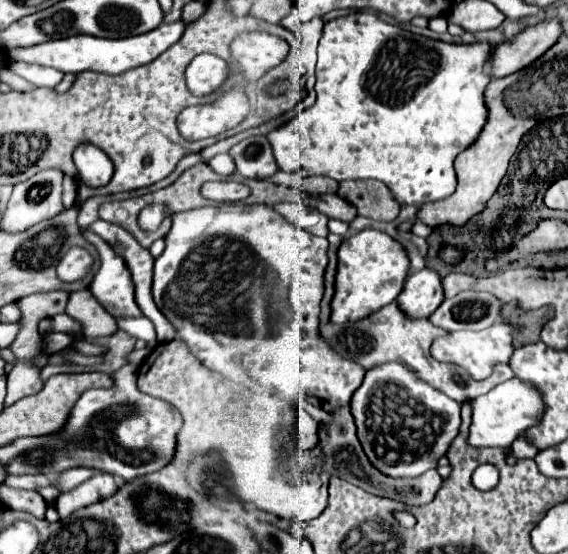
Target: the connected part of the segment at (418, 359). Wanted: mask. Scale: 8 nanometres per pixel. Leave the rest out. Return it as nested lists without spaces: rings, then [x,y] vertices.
[[[395,301],[389,303],[389,305],[385,305],[383,309],[379,309],[377,313],[369,315],[367,319],[357,321],[357,323],[345,323],[345,325],[331,325],[329,323],[329,325],[321,327],[321,337],[341,357],[353,359],[355,363],[359,363],[365,369],[373,369],[373,367],[383,365],[383,363],[399,361],[399,363],[407,365],[409,369],[413,369],[419,375],[419,379],[423,379],[425,383],[429,383],[433,389],[445,393],[447,397],[455,399],[457,403],[465,403],[465,401],[471,401],[473,397],[485,395],[495,385],[499,385],[499,383],[503,383],[503,381],[507,381],[507,379],[513,377],[509,365],[505,365],[505,363],[493,365],[491,377],[477,381],[469,373],[465,373],[463,367],[459,367],[455,363],[433,361],[431,351],[429,351],[431,343],[437,337],[443,337],[443,335],[445,335],[445,329],[433,327],[427,319],[407,319],[399,311],[399,307],[397,307]]]

